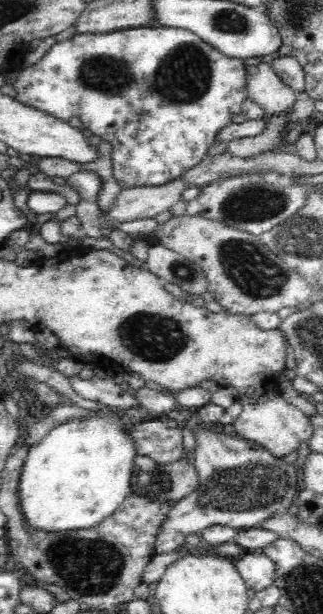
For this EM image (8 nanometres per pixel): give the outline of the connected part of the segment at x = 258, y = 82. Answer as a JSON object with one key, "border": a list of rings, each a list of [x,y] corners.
{"border":[[[270,59],[257,65],[248,65],[246,69],[248,97],[268,116],[287,116],[295,107],[296,92],[280,79]]]}

